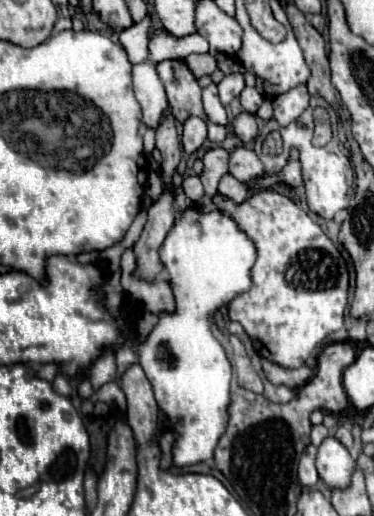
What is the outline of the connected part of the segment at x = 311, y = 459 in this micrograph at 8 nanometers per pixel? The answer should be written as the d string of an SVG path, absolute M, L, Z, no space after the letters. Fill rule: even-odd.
M308 446L302 456L300 456L300 464L298 464L298 480L302 486L312 488L318 484L320 476L316 470L316 446Z

